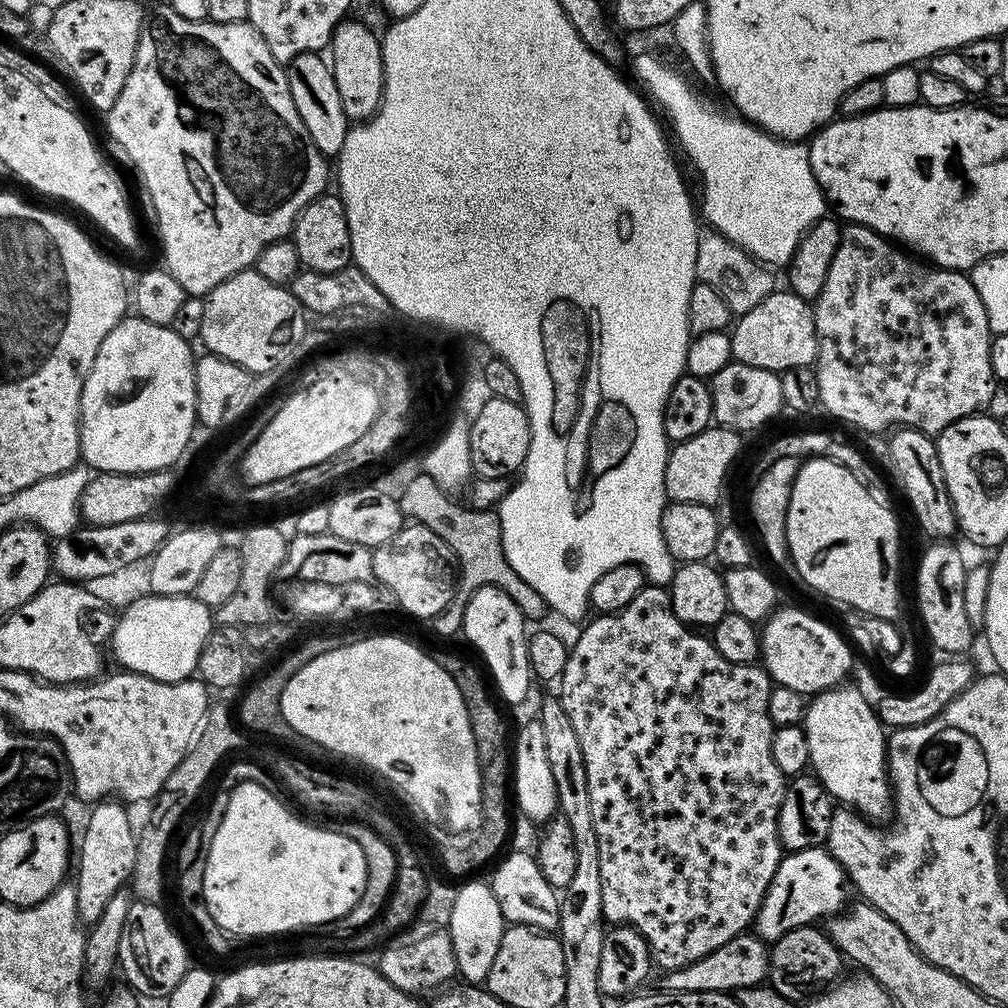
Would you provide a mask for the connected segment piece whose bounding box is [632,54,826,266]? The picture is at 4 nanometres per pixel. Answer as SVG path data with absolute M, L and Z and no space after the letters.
M650 54L638 55L633 64L637 78L648 90L647 95L658 102L674 128L676 138L687 158L700 176L702 212L713 229L750 253L761 264L788 266L800 247L800 240L826 216L824 191L814 178L803 143L778 140L763 132L743 117L718 110L674 68Z

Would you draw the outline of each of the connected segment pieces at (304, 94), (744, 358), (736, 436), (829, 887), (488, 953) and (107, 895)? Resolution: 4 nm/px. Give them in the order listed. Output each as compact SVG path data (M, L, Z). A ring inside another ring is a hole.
M307 52L291 60L286 65L286 71L290 82L290 98L294 98L294 106L298 106L298 118L302 118L302 126L306 126L314 146L318 146L325 158L339 157L350 121L346 110L342 110L342 97L338 95L338 82L334 82L331 63L319 52Z
M791 290L773 291L758 306L735 321L730 335L732 358L737 364L758 366L779 374L816 363L816 313L809 301Z
M713 426L702 434L694 434L686 442L675 445L668 453L664 494L672 502L694 502L695 504L719 505L720 491L724 479L740 452L741 433L734 428Z
M825 847L781 855L778 870L774 870L774 878L754 921L755 935L765 942L774 942L782 938L782 934L790 934L790 930L798 930L807 924L815 925L841 911L849 903L848 892L848 877Z
M487 883L459 885L447 930L454 942L456 971L467 983L483 985L487 981L505 927L502 910L498 910L498 898L494 898Z
M108 798L97 803L88 816L84 837L80 840L78 872L74 879L75 900L81 923L93 924L100 918L108 901L116 892L125 887L131 877L136 859L137 829L132 829L129 809L123 803Z

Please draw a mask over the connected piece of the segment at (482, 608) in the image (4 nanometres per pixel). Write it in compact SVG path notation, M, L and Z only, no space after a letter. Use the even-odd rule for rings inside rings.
M486 586L478 590L470 598L470 602L464 611L464 623L462 636L465 636L474 647L480 651L484 659L483 667L488 667L487 675L492 675L491 683L496 683L495 691L500 691L499 699L508 704L520 704L528 696L528 687L534 684L532 667L528 661L528 636L524 632L526 618L520 613L518 607L502 590L494 586Z

